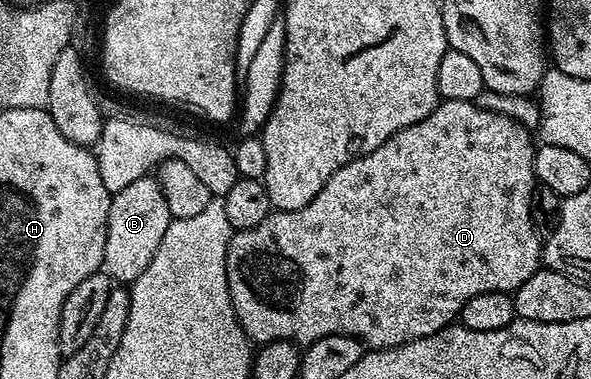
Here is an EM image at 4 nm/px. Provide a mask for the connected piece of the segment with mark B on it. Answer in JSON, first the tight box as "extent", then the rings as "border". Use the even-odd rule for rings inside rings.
{"extent":[102,177,171,284],"border":[[[154,177],[133,180],[129,188],[121,188],[121,192],[111,195],[102,265],[107,277],[119,284],[135,282],[149,268],[149,260],[153,260],[153,252],[161,245],[171,219],[169,205]]]}

